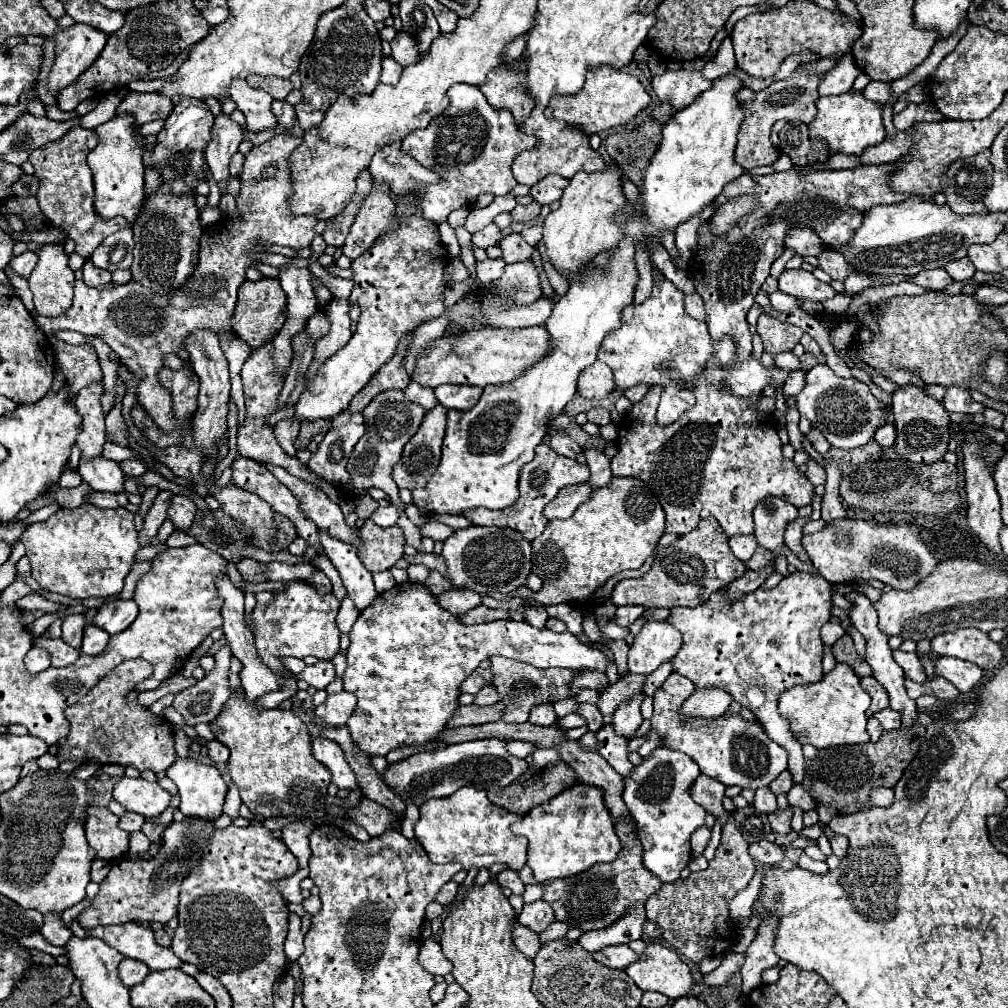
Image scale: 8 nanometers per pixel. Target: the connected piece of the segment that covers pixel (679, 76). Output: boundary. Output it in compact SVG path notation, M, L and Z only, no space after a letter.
M665 70L665 74L655 76L653 90L661 102L669 102L675 110L683 110L695 98L711 88L711 80L703 78L701 70Z

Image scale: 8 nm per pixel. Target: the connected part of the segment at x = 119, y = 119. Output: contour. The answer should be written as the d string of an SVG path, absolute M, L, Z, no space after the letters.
M129 114L115 116L109 122L95 128L99 136L99 144L95 150L89 152L87 164L93 172L95 182L95 212L103 220L111 220L121 216L127 220L129 226L135 224L139 210L145 202L145 188L143 188L143 140L135 134L135 122Z

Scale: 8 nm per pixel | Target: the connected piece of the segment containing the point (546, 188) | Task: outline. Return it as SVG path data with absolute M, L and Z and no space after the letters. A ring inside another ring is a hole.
M549 174L543 180L539 180L539 184L535 184L531 188L531 196L539 204L551 204L551 202L555 202L555 200L561 198L561 194L567 188L567 184L569 184L567 178L557 176L557 174Z

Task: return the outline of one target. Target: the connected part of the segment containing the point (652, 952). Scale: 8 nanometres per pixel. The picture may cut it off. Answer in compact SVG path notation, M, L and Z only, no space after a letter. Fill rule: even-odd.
M635 940L635 942L631 942L629 946L631 946L635 952L645 954L645 958L643 958L641 962L631 964L631 966L627 966L627 970L625 970L643 992L653 990L653 992L661 992L661 994L669 996L671 1000L677 1000L677 998L687 996L687 994L693 990L695 980L693 980L693 976L691 976L691 970L689 970L689 966L677 956L677 952L675 952L673 948L667 948L667 946L659 944L659 942L643 942L643 940Z

